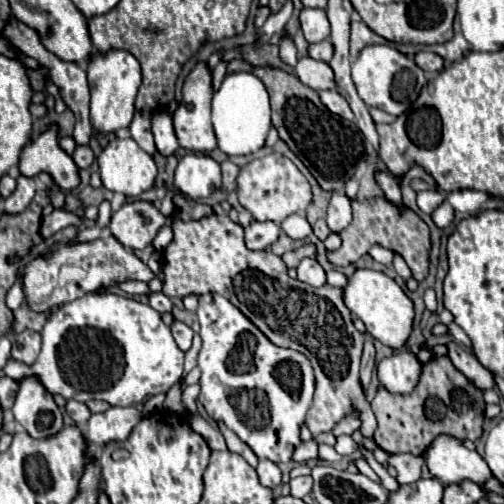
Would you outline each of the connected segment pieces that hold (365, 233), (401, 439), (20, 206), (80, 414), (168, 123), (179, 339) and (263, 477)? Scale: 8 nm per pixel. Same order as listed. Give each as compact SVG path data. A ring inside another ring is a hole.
M374 198L374 200L364 200L364 202L356 202L352 204L354 210L354 218L350 222L348 228L344 228L340 232L342 238L342 246L338 250L328 250L328 262L334 266L350 266L354 262L358 262L358 258L362 258L364 254L368 254L368 250L374 244L380 244L386 250L392 250L394 254L400 254L406 264L412 270L412 276L422 282L428 274L428 252L430 252L430 232L428 226L408 208L400 210L396 206L392 206L386 198Z
M434 358L422 366L418 386L408 394L390 394L382 386L372 400L372 412L376 414L378 428L374 442L388 454L410 452L424 454L438 434L452 434L462 440L478 440L482 436L484 422L484 398L462 372L458 372L450 358Z
M18 176L16 178L18 186L16 190L10 194L10 198L6 198L6 212L8 214L18 214L22 210L26 210L26 206L32 202L34 198L34 192L36 192L36 182L34 178L26 178L26 176Z
M68 400L66 402L66 414L78 424L78 426L86 426L88 418L90 418L90 410L86 408L86 404L82 402L76 402L76 400Z
M156 112L152 116L152 132L154 132L154 140L156 140L156 150L162 156L172 156L178 148L178 142L176 142L172 118L168 112Z
M174 320L174 324L170 326L170 330L172 330L172 336L174 336L178 348L180 348L182 352L186 352L186 350L192 346L192 336L194 336L192 328L188 328L184 322Z
M260 460L258 466L256 466L256 474L258 474L262 486L272 488L272 490L278 488L280 482L282 482L282 472L280 472L278 464L274 464L270 460Z

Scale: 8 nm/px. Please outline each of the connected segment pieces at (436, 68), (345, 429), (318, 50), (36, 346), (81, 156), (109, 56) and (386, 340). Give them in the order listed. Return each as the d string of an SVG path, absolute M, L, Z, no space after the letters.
M418 52L416 54L416 64L424 72L440 72L444 68L444 60L434 52Z
M354 410L354 412L350 412L348 416L344 416L344 418L332 428L332 434L334 434L334 436L338 436L338 434L354 434L354 432L360 428L360 424L362 424L360 414L358 414L358 410Z
M322 40L322 42L310 44L308 46L308 56L314 58L314 60L328 62L332 58L332 44L330 44L330 40Z
M24 330L12 338L12 358L24 364L34 364L40 354L40 334L34 330Z
M76 146L74 154L72 154L72 160L76 162L78 168L90 168L90 164L94 160L94 154L88 146Z
M126 50L92 52L88 60L88 84L90 84L90 120L94 130L116 132L128 128L134 116L134 98L142 84L142 70L138 60Z
M358 268L350 278L344 288L344 302L346 308L360 318L366 324L366 330L380 340L382 344L398 350L406 344L410 330L412 330L412 320L414 320L414 308L412 300L404 294L404 290L386 274L374 272L368 268Z

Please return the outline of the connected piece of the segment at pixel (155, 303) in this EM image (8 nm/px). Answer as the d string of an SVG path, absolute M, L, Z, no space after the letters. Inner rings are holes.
M152 292L150 294L150 304L152 304L152 308L154 308L159 313L171 312L173 308L173 304L162 292Z

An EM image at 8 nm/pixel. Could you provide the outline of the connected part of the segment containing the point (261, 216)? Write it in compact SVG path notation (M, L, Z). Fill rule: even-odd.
M272 152L264 158L248 162L238 174L238 202L252 214L254 222L278 222L282 224L290 214L304 214L312 204L312 188L304 174L286 156Z

